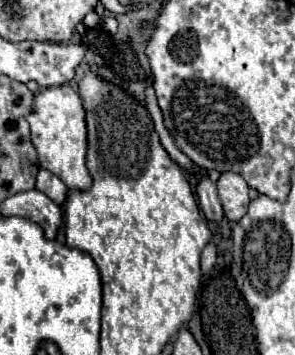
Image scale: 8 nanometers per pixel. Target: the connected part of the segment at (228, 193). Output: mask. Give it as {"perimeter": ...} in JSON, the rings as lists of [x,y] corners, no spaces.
{"perimeter":[[[223,173],[217,181],[217,191],[219,191],[225,217],[229,221],[239,221],[245,215],[249,205],[245,179],[237,173]]]}

